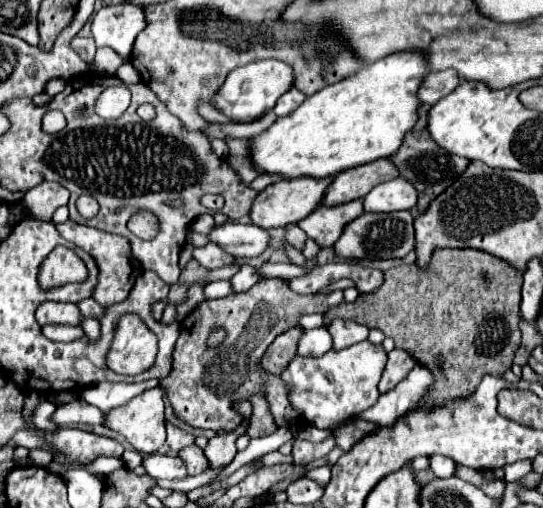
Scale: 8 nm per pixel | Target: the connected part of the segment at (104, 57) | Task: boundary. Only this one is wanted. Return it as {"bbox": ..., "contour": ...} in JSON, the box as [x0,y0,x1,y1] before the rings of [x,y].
{"bbox":[96,47,126,75],"contour":[[[100,47],[96,51],[96,65],[98,65],[96,73],[100,73],[100,75],[114,75],[114,71],[122,63],[126,63],[126,61],[120,55],[116,55],[110,47]]]}

